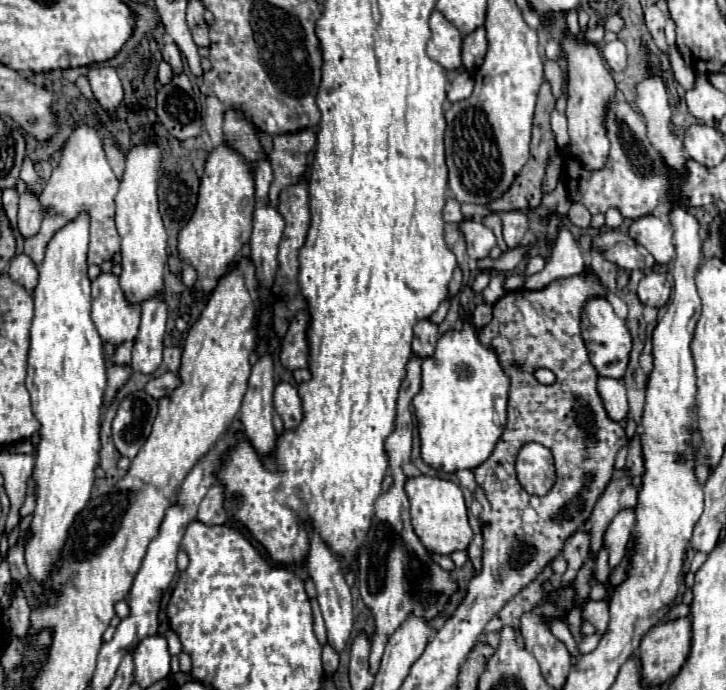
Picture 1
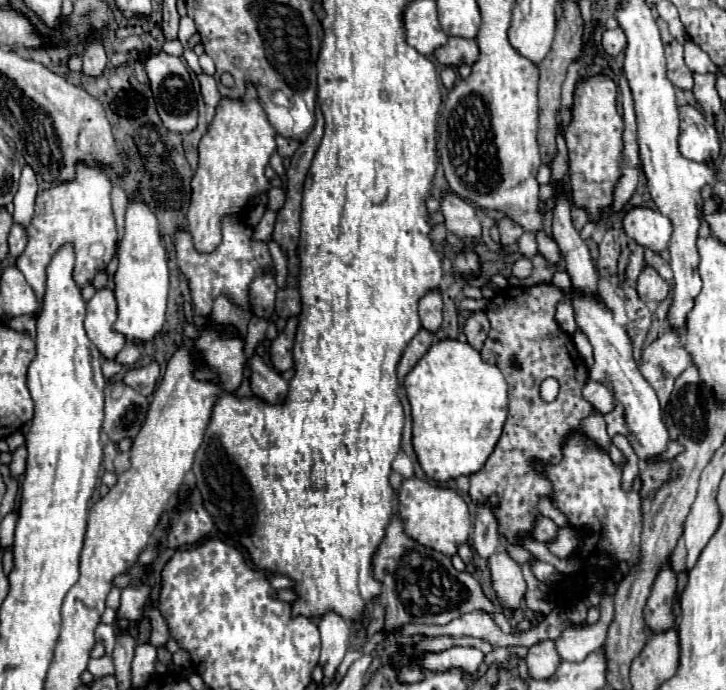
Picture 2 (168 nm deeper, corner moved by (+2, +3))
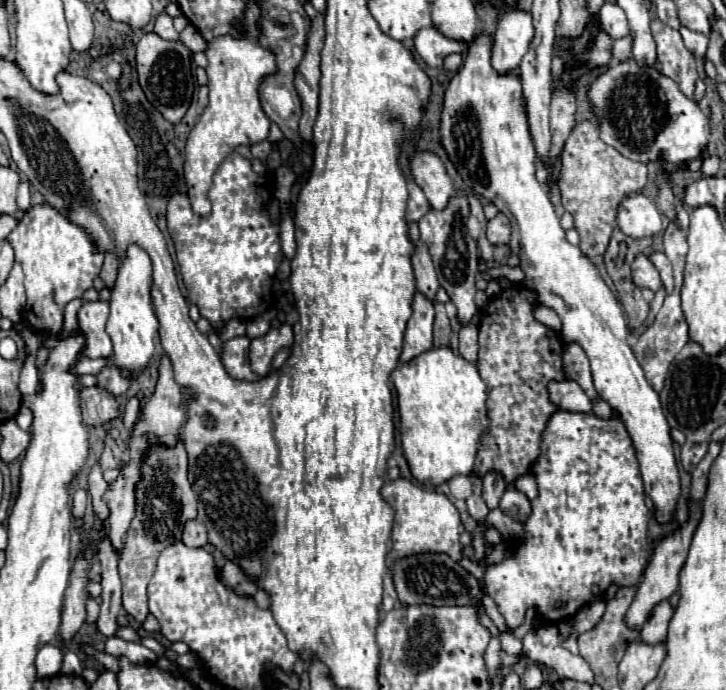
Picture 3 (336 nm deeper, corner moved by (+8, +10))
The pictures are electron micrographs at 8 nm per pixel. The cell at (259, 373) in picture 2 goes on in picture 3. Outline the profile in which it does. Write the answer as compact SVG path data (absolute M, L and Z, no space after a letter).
M234 337L224 343L224 353L222 353L222 363L226 371L240 381L258 381L260 377L250 369L248 361L248 351L250 351L250 337Z

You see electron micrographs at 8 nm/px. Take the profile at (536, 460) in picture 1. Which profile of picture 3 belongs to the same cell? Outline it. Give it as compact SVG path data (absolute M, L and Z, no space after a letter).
M558 411L558 413L554 413L554 417L550 417L550 421L546 425L546 431L542 435L542 453L540 453L538 461L534 463L532 475L534 475L534 479L538 483L538 497L532 501L530 521L526 521L526 525L524 525L526 535L516 543L514 555L510 559L506 559L506 561L502 561L498 565L486 567L486 573L484 573L486 589L492 595L492 599L498 603L498 609L504 615L504 619L506 619L506 623L508 623L510 629L516 629L522 623L524 613L526 613L528 607L538 609L538 613L544 619L550 619L550 621L568 619L568 617L574 617L574 613L584 603L592 603L596 599L592 595L592 587L594 585L598 585L602 591L606 591L612 581L616 581L620 587L634 585L638 581L638 577L642 575L644 567L646 567L646 555L648 555L648 541L646 541L646 535L648 535L648 529L646 529L648 527L648 507L644 503L642 477L640 477L638 461L636 461L636 455L634 455L632 439L626 433L626 427L624 427L624 423L618 417L612 417L610 421L604 421L604 419L596 417L596 415L584 415L584 413L570 413L570 411Z

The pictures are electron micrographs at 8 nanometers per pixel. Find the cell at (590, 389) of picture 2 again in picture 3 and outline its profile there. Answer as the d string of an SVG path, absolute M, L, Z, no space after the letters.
M550 381L550 401L558 401L558 407L564 411L576 413L592 413L592 401L584 393L584 389L572 381Z

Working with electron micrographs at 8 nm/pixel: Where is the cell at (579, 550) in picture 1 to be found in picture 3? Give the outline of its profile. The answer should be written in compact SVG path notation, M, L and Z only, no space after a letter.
M506 489L506 493L502 495L502 501L500 501L500 509L502 509L502 513L506 513L508 517L512 517L520 523L524 523L530 517L530 501L518 489Z

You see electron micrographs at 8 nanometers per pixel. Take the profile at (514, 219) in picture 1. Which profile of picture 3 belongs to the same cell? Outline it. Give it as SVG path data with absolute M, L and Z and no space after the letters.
M498 213L492 221L488 221L488 241L492 245L502 245L502 243L508 243L510 241L510 219L504 215L504 213Z

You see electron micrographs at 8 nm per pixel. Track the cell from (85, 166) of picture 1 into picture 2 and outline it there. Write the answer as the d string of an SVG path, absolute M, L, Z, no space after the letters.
M78 164L76 180L70 184L56 184L50 190L38 194L36 210L28 232L28 244L22 256L16 260L16 268L26 276L30 288L36 292L36 300L40 300L36 316L40 314L44 288L46 288L46 268L52 256L64 246L72 244L76 254L76 264L72 278L76 280L78 288L84 288L94 282L94 276L102 272L112 256L116 254L116 224L112 216L112 202L110 202L110 178L104 170L88 164Z

